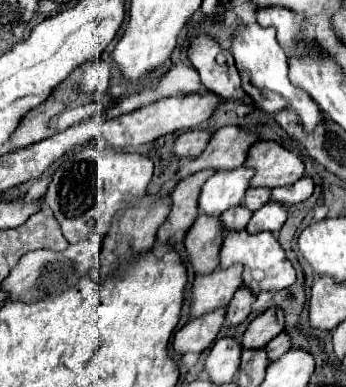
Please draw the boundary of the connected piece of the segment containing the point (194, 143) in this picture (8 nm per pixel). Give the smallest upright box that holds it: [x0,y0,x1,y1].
[172,129,210,157]

